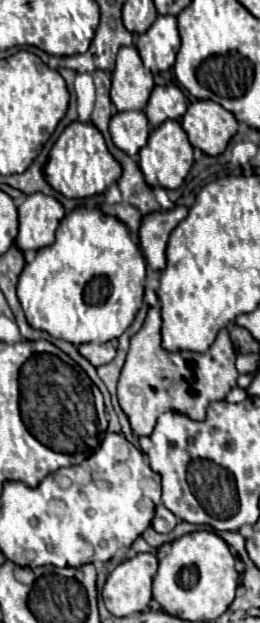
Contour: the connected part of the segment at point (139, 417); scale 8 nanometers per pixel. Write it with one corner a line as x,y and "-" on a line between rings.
152,308
146,316
146,322
144,322
142,330
130,338
130,350
128,350
128,356
126,356
126,362
124,362
124,368
122,368
122,374
120,374
117,383
117,397
120,408
128,416
132,432
138,438
140,436
150,436
154,426
156,426
158,416
166,410
184,414
190,420
204,420
208,404
214,402
214,400
224,400
226,394
236,386
236,380
238,380
238,370
234,366
236,350
234,350
234,346
228,338
226,328
218,332
214,344
204,354
196,354
196,352
174,352
172,354
172,352
166,352
160,346
160,326
162,326
160,308

